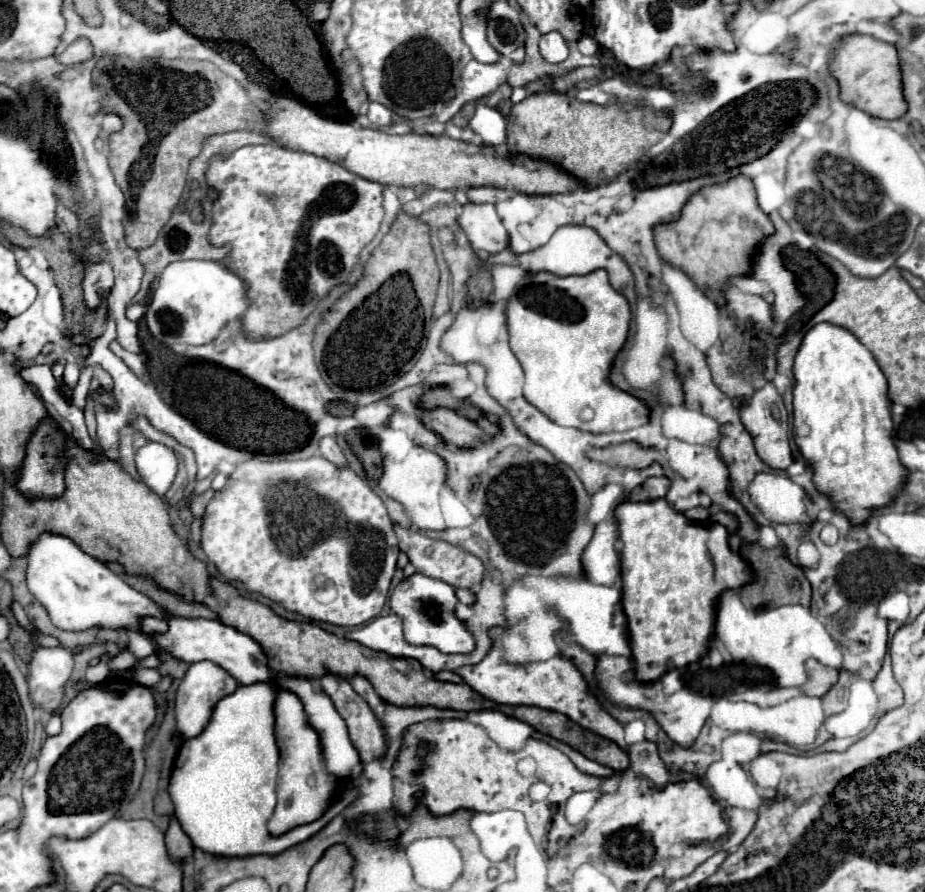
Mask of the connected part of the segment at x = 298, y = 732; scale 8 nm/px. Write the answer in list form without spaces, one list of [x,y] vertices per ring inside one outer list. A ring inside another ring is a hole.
[[[288,690],[278,692],[274,714],[276,714],[276,738],[280,746],[280,776],[278,776],[278,804],[272,820],[268,822],[268,830],[272,836],[280,836],[300,824],[308,824],[320,818],[336,794],[336,782],[324,768],[320,738],[310,728],[298,696]]]

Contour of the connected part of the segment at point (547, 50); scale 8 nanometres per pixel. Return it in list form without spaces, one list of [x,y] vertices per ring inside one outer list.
[[[548,32],[540,36],[540,54],[548,60],[548,62],[564,62],[568,56],[568,44],[562,38],[560,32]]]

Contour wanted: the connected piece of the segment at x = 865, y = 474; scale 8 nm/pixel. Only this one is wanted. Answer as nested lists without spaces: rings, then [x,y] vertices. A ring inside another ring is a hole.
[[[820,322],[812,326],[794,356],[794,440],[814,472],[814,484],[820,492],[828,494],[836,504],[838,512],[844,512],[854,524],[864,524],[874,508],[888,506],[904,484],[906,470],[898,460],[896,448],[892,444],[892,418],[888,400],[888,382],[878,368],[870,350],[846,328]],[[842,448],[848,460],[838,466],[832,464],[830,456],[834,450]]]

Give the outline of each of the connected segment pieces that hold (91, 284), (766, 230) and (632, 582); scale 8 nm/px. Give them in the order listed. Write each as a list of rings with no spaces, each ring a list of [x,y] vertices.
[[[88,262],[84,274],[84,300],[88,308],[96,308],[100,304],[98,290],[108,292],[114,284],[114,272],[108,262]]]
[[[738,174],[722,184],[710,184],[692,194],[676,222],[656,226],[654,242],[658,254],[668,264],[686,272],[712,302],[722,306],[726,280],[730,276],[748,274],[748,260],[754,248],[770,234],[774,234],[774,226],[760,210],[750,178]]]
[[[664,498],[622,502],[614,512],[614,520],[622,542],[622,608],[628,618],[634,678],[638,682],[654,682],[670,668],[680,668],[706,656],[706,644],[714,626],[716,598],[728,588],[744,586],[752,578],[752,572],[748,564],[730,550],[728,530],[722,524],[708,524],[706,528],[704,524],[690,522]]]

